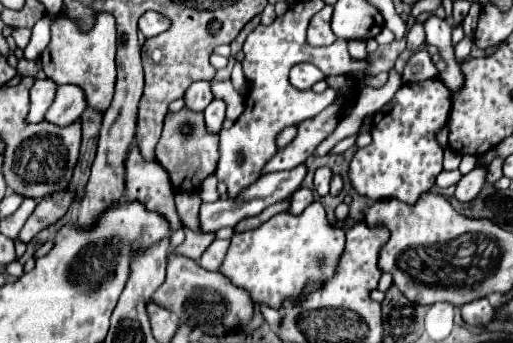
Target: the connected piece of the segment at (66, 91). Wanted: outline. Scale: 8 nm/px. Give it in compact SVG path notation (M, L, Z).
M61 85L57 87L55 99L45 113L45 121L59 127L67 127L73 121L77 121L83 111L85 111L85 95L81 93L81 89L77 89L75 85Z

